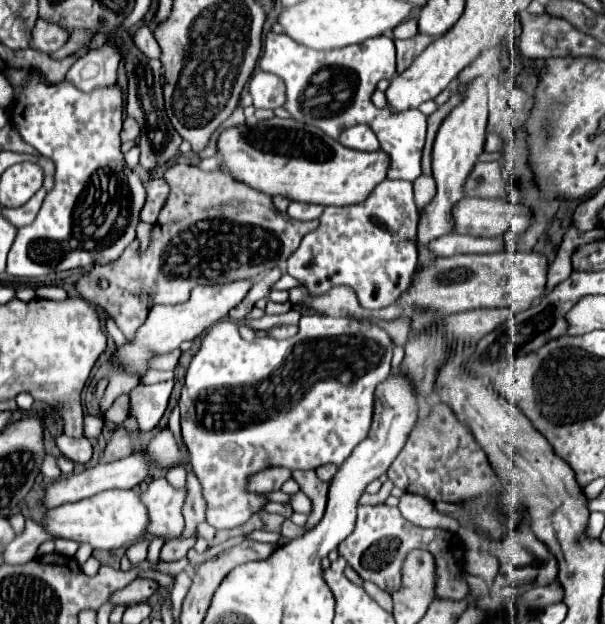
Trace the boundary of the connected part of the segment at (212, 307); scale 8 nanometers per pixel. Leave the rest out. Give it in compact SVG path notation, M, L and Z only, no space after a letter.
M240 279L240 281L230 281L230 283L220 283L220 285L198 285L192 289L190 299L180 305L154 305L148 313L146 323L138 329L136 339L122 347L116 349L116 357L120 363L124 363L124 371L130 375L142 377L146 373L146 359L160 355L160 353L170 353L172 349L180 347L184 341L192 341L198 337L202 331L212 327L216 321L224 319L230 309L234 309L250 291L254 285L252 279Z

